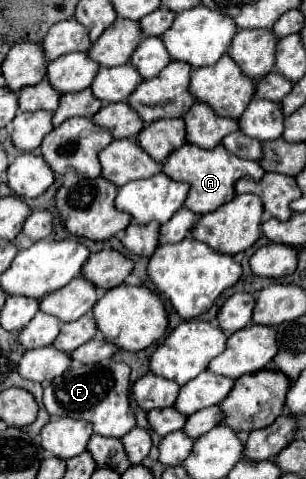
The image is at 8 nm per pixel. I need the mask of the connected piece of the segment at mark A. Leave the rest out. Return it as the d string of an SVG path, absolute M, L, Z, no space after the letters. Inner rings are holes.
M186 144L168 156L168 160L164 164L164 174L178 180L178 182L190 182L190 194L186 198L186 206L190 210L194 210L196 214L206 214L206 212L212 212L226 202L230 202L236 196L234 184L240 178L250 176L252 180L260 180L266 172L262 170L262 166L258 162L238 158L238 156L230 154L224 146L204 150L200 146Z

